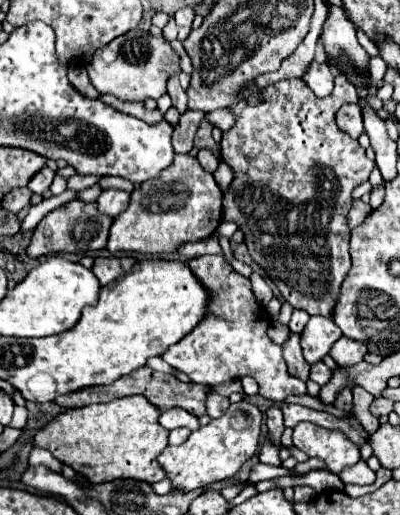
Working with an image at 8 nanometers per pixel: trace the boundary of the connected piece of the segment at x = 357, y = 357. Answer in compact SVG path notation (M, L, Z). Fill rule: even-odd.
M341 337L333 347L331 347L331 357L333 361L339 365L339 367L351 367L351 365L357 365L363 361L367 353L367 347L361 345L359 341L355 339L349 339L349 337Z

